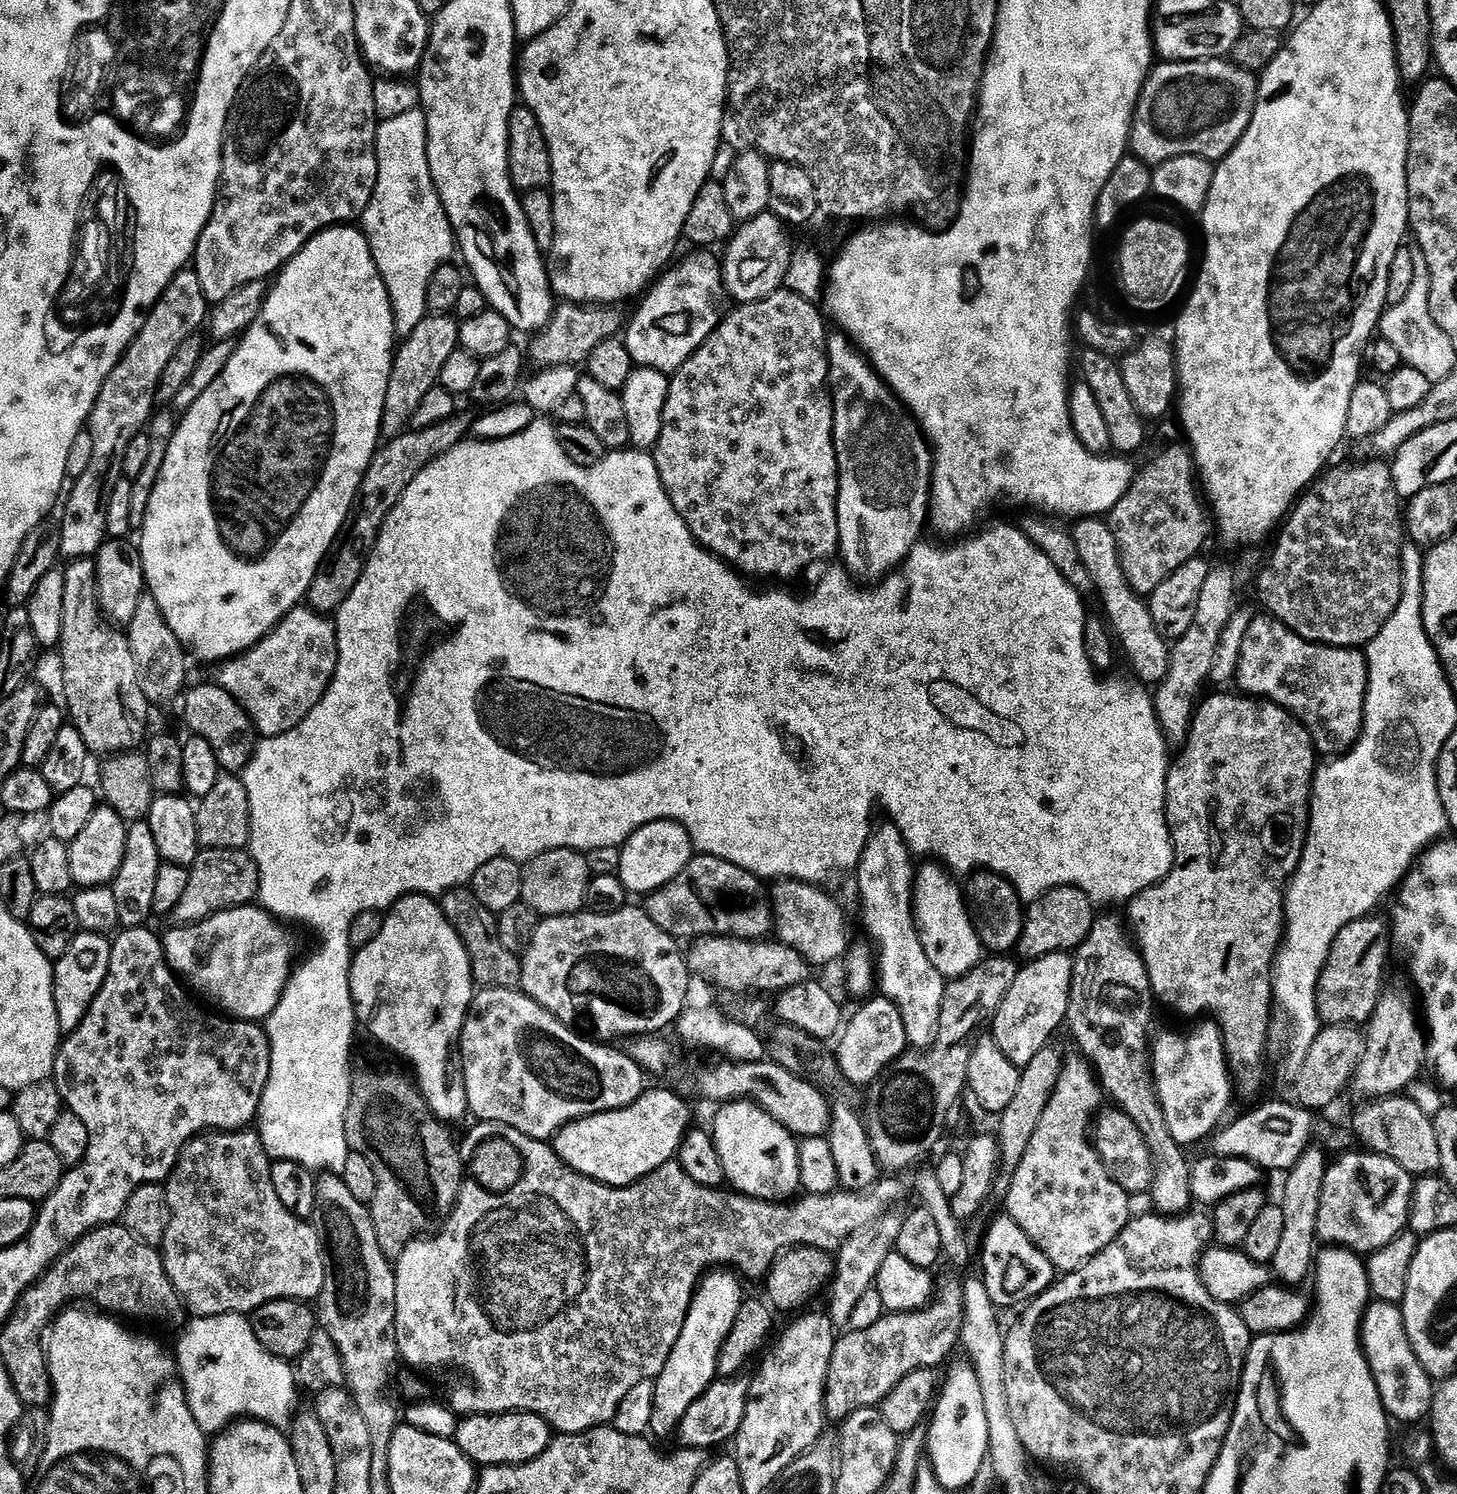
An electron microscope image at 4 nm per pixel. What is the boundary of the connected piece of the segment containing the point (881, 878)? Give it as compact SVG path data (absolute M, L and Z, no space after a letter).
M887 823L881 828L879 825L866 842L854 877L856 876L856 884L860 887L864 924L872 935L871 943L878 953L879 991L900 1007L909 1045L913 1049L923 1050L936 1037L946 981L942 974L938 974L938 970L934 970L934 962L926 958L926 950L916 932L912 890L917 869L912 868L913 853L908 851L908 843L904 841L904 836L895 823Z

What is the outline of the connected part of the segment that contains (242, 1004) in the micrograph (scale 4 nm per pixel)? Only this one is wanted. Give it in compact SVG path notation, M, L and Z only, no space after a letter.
M263 907L228 908L225 912L199 920L196 924L169 927L169 932L163 933L162 936L164 954L168 957L168 965L177 976L194 978L193 984L190 984L193 993L201 992L196 994L201 997L209 996L217 1004L215 1007L223 1010L229 1017L264 1022L278 1006L288 985L288 979L294 971L292 940L283 927L287 928L271 912L265 912Z

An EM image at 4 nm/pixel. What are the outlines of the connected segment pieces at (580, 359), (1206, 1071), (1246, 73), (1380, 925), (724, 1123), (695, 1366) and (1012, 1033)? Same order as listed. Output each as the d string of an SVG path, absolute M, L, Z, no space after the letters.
M560 302L555 305L553 314L545 328L531 337L532 345L527 345L527 357L537 363L537 367L554 365L583 365L594 354L594 346L619 337L626 324L626 312L614 304L574 304Z
M1196 1022L1189 1032L1164 1032L1150 1044L1150 1075L1154 1081L1156 1097L1160 1100L1160 1109L1164 1112L1166 1126L1170 1134L1180 1145L1189 1146L1199 1140L1207 1141L1221 1127L1224 1115L1232 1104L1232 1084L1234 1072L1230 1067L1228 1054L1224 1049L1224 1036L1219 1024Z
M1228 58L1169 60L1157 63L1148 73L1148 80L1144 83L1140 100L1136 103L1136 113L1132 116L1131 151L1149 166L1179 156L1201 156L1219 162L1230 155L1242 134L1246 134L1254 118L1259 89L1257 73L1233 64Z
M1369 914L1344 927L1342 938L1336 941L1326 958L1324 972L1320 975L1320 991L1316 993L1318 1014L1325 1025L1367 1025L1386 991L1384 971L1388 968L1388 952L1390 940L1386 935L1386 920L1380 914Z
M734 1100L721 1108L724 1109L710 1124L710 1131L718 1158L722 1158L725 1181L741 1196L773 1202L791 1201L802 1188L800 1145L794 1133L775 1120L765 1108L750 1100Z
M712 1270L701 1279L700 1287L697 1288L686 1314L682 1334L678 1334L678 1342L666 1366L654 1380L656 1393L650 1429L653 1437L675 1437L686 1410L690 1410L698 1397L718 1379L720 1351L730 1330L734 1330L734 1322L737 1321L738 1312L746 1299L743 1286L745 1287L741 1277L732 1270Z
M1067 952L1046 954L1037 960L1027 961L1017 971L1014 986L1006 990L1002 1006L990 1025L990 1035L1002 1046L1002 1054L1018 1066L1034 1062L1038 1050L1053 1043L1052 1035L1065 1027L1068 1018L1068 1003L1072 990L1073 957Z

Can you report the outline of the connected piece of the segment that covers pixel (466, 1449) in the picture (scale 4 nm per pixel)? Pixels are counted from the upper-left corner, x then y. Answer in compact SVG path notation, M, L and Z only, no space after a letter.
M497 1412L487 1416L466 1416L459 1421L454 1439L457 1447L477 1466L525 1464L548 1448L554 1429L537 1412Z

